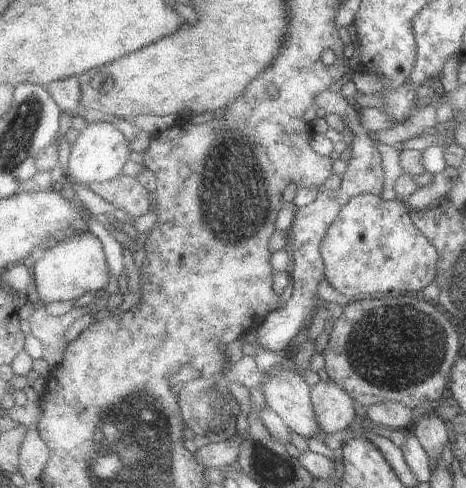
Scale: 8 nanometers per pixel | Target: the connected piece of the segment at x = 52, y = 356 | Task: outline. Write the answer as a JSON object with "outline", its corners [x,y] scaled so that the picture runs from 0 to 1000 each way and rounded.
{"outline":[[[69,619],[75,627],[69,645],[60,650],[67,684],[75,689],[92,711],[92,734],[101,738],[107,758],[127,750],[142,719],[139,684],[152,664],[161,664],[165,643],[144,637],[129,650],[101,639],[92,619]]]}

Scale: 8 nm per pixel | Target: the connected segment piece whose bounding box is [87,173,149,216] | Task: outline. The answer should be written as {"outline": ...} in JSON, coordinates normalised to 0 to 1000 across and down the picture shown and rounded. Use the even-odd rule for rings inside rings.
{"outline":[[[255,355],[245,367],[187,381],[206,402],[264,430],[273,441],[300,443],[313,432],[320,393],[283,361]]]}

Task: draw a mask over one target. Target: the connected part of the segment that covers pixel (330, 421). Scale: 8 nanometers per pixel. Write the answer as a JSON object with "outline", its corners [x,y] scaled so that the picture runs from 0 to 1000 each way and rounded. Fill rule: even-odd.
{"outline":[[[682,781],[663,793],[665,826],[678,850],[682,891],[727,885],[762,871],[753,816],[738,795],[715,781]]]}

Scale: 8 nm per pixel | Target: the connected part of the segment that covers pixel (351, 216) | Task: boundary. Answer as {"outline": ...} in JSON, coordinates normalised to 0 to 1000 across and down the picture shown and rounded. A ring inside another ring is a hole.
{"outline":[[[807,393],[762,400],[727,428],[687,492],[695,570],[740,611],[766,602],[882,602],[912,590],[936,564],[940,525],[925,498],[886,463],[867,410],[828,412]]]}

